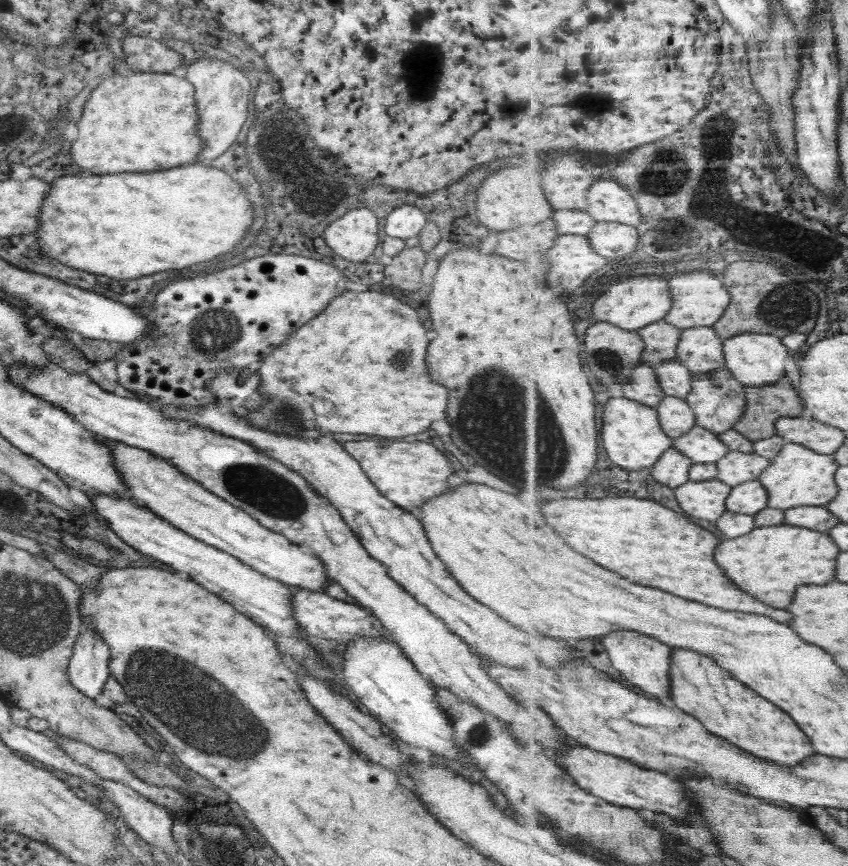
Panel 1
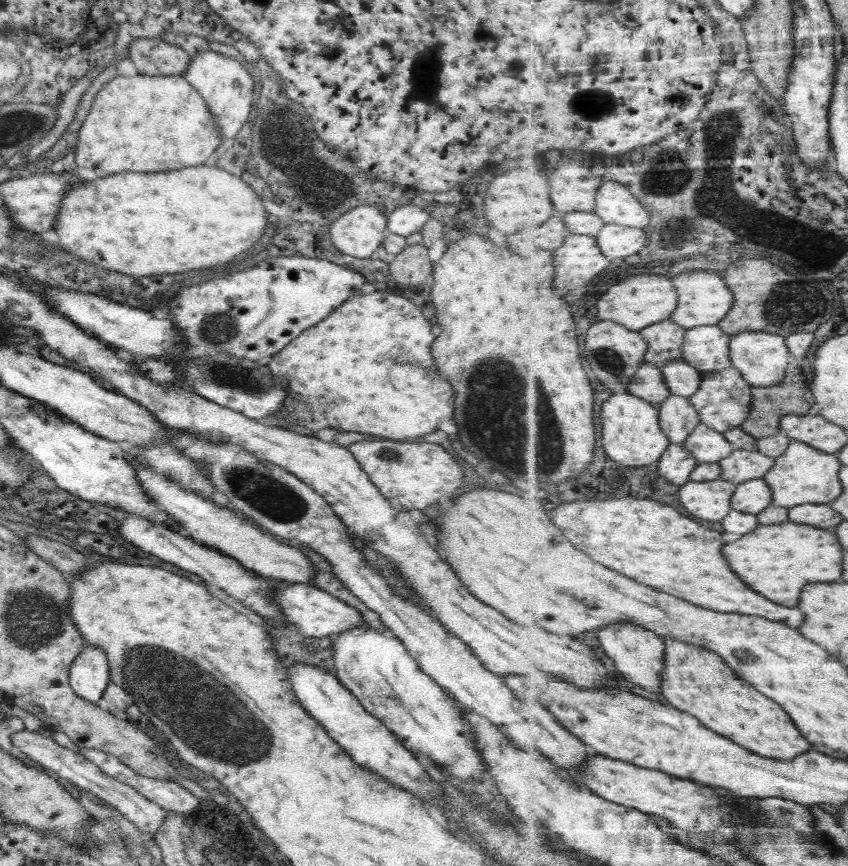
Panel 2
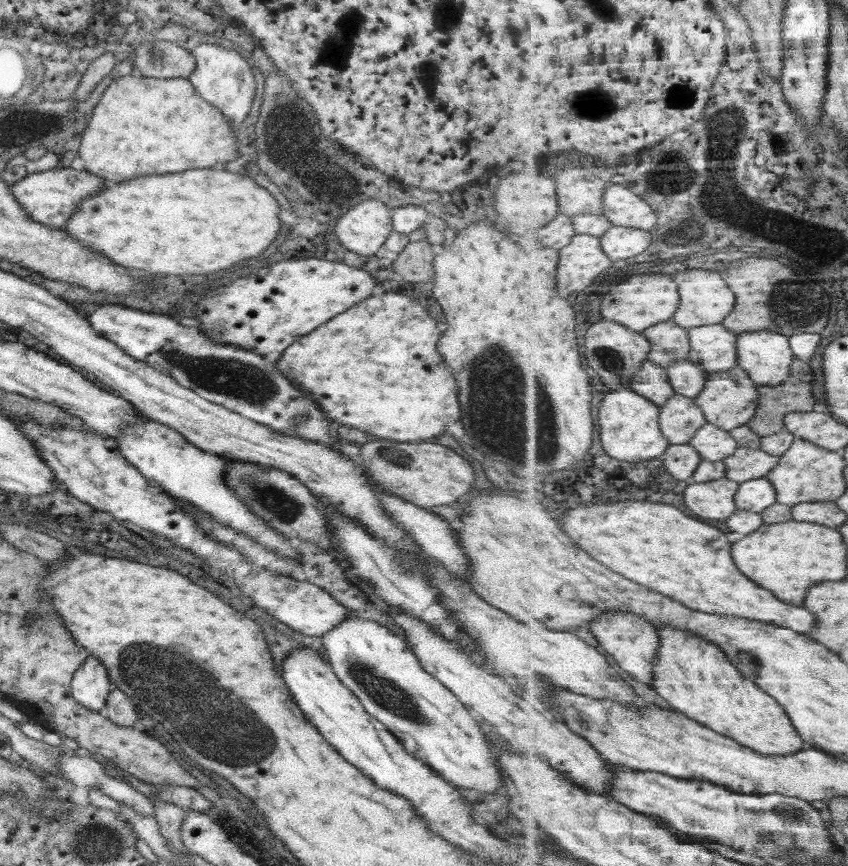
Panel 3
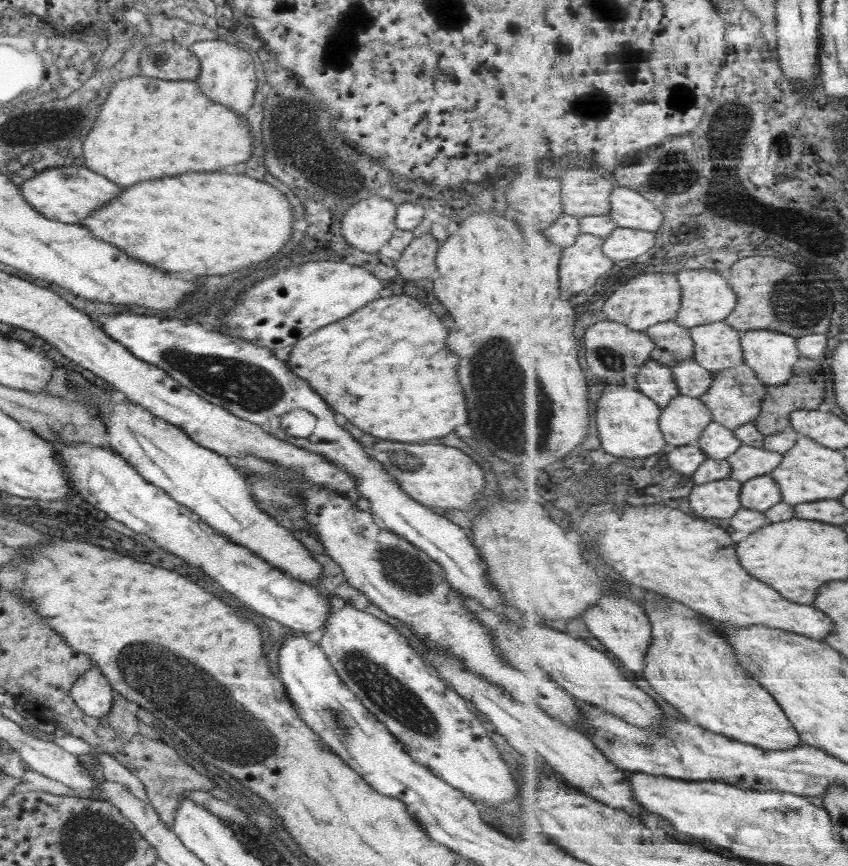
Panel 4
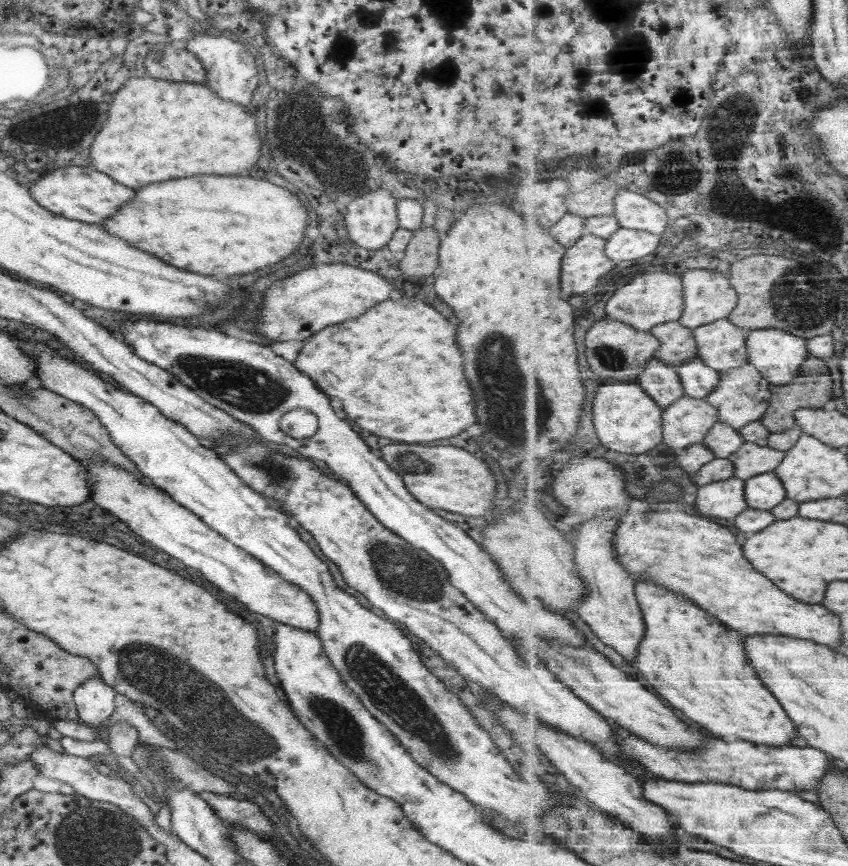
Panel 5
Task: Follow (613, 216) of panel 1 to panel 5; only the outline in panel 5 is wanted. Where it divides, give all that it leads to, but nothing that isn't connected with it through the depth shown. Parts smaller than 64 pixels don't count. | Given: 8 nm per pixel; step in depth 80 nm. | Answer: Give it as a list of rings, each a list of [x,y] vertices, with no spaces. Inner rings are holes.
[[[623,189],[616,197],[616,214],[624,228],[660,233],[668,226],[668,212],[646,195]]]

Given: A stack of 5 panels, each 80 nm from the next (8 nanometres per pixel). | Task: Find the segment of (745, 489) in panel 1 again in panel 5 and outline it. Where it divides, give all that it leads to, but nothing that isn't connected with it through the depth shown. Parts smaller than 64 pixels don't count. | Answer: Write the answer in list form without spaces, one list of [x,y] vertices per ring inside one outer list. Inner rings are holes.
[[[775,471],[756,476],[747,482],[749,508],[772,510],[787,499],[784,481]]]

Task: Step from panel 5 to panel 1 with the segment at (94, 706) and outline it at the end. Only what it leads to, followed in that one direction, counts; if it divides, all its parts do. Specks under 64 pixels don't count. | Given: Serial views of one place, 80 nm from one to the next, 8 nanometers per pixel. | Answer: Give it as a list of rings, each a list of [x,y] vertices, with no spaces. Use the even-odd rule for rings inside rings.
[[[84,626],[73,650],[67,672],[70,684],[84,696],[95,699],[110,678],[108,645],[96,631]]]

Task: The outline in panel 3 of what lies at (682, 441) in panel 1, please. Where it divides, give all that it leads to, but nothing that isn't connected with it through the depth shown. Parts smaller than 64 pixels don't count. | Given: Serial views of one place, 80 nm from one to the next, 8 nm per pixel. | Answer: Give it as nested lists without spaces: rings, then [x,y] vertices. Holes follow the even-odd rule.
[[[710,422],[703,426],[689,443],[706,461],[725,461],[741,447],[731,431]]]

